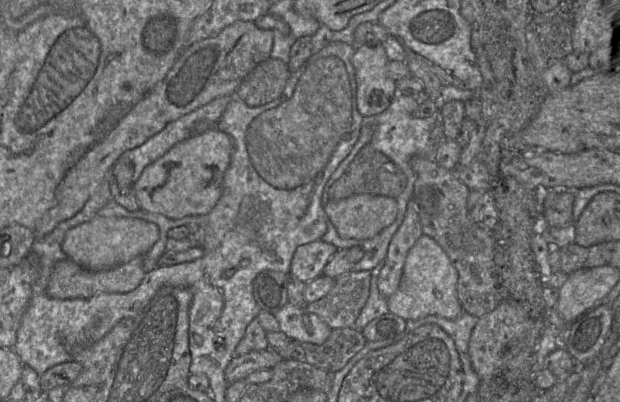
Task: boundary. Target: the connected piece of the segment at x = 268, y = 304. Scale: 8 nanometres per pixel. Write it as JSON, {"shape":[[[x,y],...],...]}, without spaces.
{"shape":[[[263,271],[255,277],[253,295],[261,310],[275,316],[288,303],[288,275],[276,271]]]}

